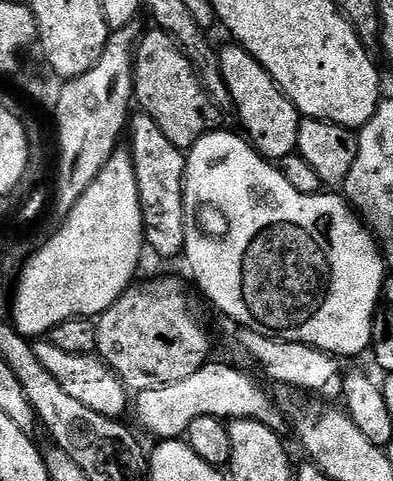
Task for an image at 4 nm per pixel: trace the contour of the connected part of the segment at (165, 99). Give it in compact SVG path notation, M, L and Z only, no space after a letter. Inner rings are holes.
M160 29L146 30L142 34L133 57L133 97L136 106L144 114L151 116L155 125L163 129L163 137L171 141L171 145L182 149L188 149L196 145L199 140L209 134L211 129L222 126L221 115L218 104L213 102L205 86L201 83L201 76L193 68L188 57L177 44L176 39L172 39L166 31Z

